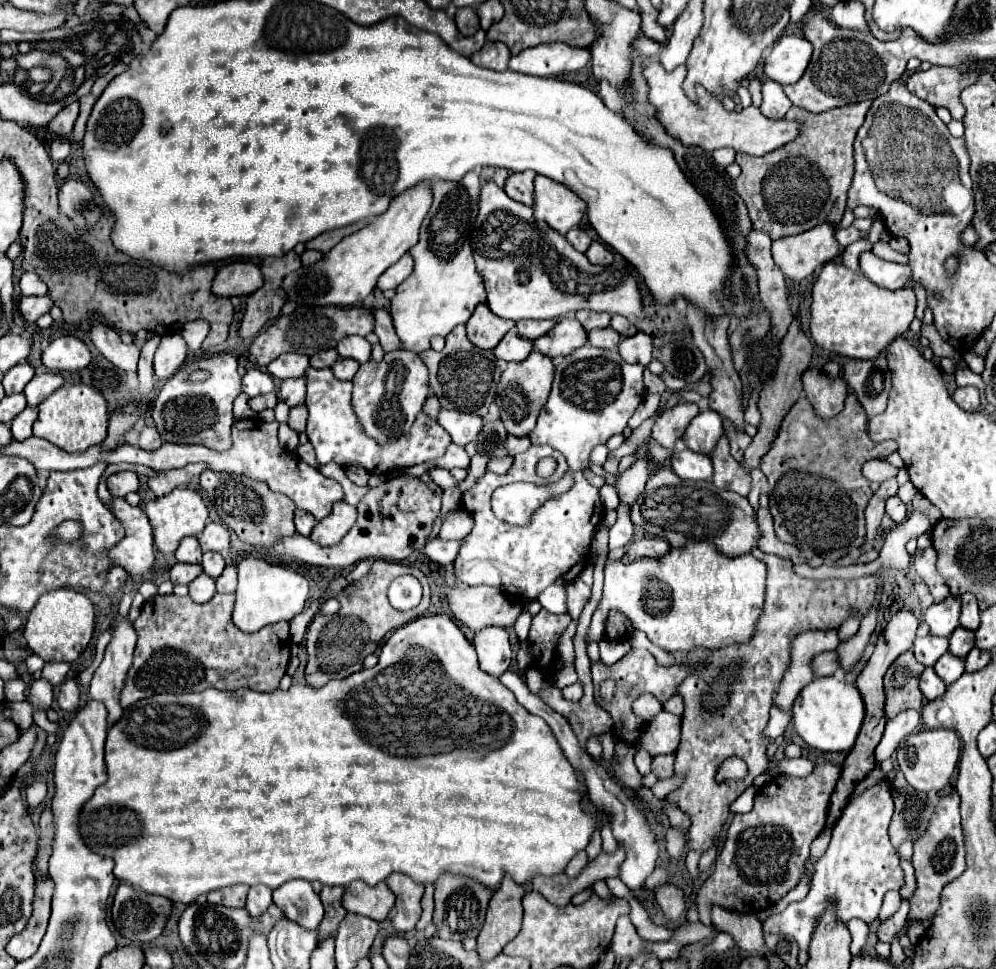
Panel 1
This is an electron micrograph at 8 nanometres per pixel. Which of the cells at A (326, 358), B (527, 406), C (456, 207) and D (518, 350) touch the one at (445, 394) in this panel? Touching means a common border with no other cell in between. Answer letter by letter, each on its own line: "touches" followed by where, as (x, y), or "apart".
A: apart
B: touches (498, 382)
C: touches (454, 327)
D: touches (497, 357)

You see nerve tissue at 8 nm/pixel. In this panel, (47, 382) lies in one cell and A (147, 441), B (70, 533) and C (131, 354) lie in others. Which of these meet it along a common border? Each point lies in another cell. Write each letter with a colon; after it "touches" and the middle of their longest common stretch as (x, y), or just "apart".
A: apart
B: apart
C: apart

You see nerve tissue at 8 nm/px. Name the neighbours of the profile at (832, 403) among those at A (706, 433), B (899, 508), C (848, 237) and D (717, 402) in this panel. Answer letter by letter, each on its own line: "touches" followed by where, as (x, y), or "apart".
A: apart
B: apart
C: apart
D: apart

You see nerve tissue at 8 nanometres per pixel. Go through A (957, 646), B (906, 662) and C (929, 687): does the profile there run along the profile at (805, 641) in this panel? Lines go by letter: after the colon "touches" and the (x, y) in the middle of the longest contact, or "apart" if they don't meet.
A: apart
B: apart
C: apart

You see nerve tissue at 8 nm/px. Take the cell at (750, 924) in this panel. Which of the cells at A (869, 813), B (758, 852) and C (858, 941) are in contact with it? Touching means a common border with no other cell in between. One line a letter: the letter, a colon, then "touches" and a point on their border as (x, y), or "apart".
A: touches (762, 927)
B: touches (726, 909)
C: apart

